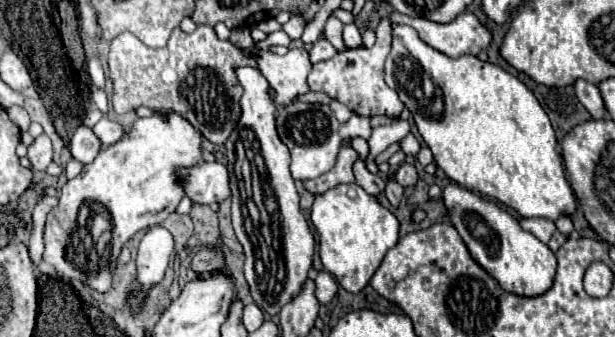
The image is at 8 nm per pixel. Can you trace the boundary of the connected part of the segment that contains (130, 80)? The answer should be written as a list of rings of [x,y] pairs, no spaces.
[[[197,26],[193,34],[185,34],[181,28],[175,28],[167,46],[163,48],[149,48],[147,44],[143,44],[139,38],[135,38],[129,32],[119,34],[111,42],[107,64],[109,64],[109,78],[113,82],[111,104],[117,114],[125,114],[129,110],[135,110],[137,106],[147,106],[153,110],[159,110],[159,108],[175,110],[183,118],[187,118],[209,142],[215,142],[215,144],[223,144],[229,138],[241,114],[237,98],[241,96],[243,88],[237,82],[235,68],[237,66],[255,66],[255,62],[251,58],[245,58],[239,52],[239,48],[235,48],[231,42],[219,40],[211,26]]]

